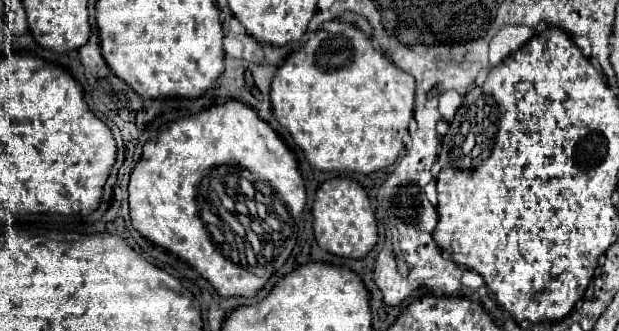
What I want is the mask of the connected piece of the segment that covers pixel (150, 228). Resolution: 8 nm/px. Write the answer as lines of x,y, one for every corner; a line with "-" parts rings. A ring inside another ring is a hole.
241,102
211,106
195,116
171,122
157,140
145,144
143,156
133,168
129,180
129,208
133,228
151,244
161,246
185,260
223,298
251,298
265,288
269,278
283,266
283,260
289,258
295,246
297,222
301,218
305,202
307,194
293,154
271,130
271,126
267,122
261,122
253,108
241,106
-
229,186
237,186
247,198
267,206
269,218
285,218
285,240
281,240
279,256
275,256
273,262
261,264
253,254
249,240
245,236
239,236
239,232
235,232
235,226
227,222
227,210
221,204
219,190
227,192

